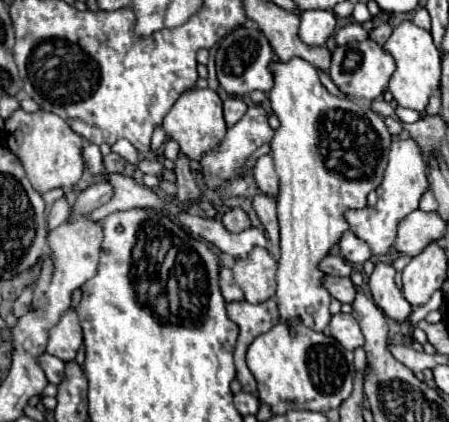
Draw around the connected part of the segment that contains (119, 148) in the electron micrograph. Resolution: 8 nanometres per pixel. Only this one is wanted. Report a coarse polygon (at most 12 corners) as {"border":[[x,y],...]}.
{"border":[[127,139],[118,140],[111,151],[128,163],[139,163],[138,151]]}

